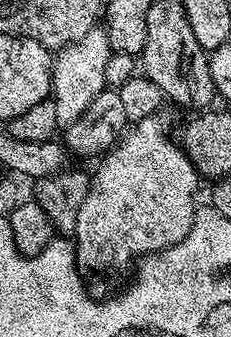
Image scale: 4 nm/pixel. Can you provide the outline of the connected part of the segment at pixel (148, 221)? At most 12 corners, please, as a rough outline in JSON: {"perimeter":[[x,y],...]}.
{"perimeter":[[166,111],[98,162],[72,235],[126,271],[188,235],[200,174]]}

